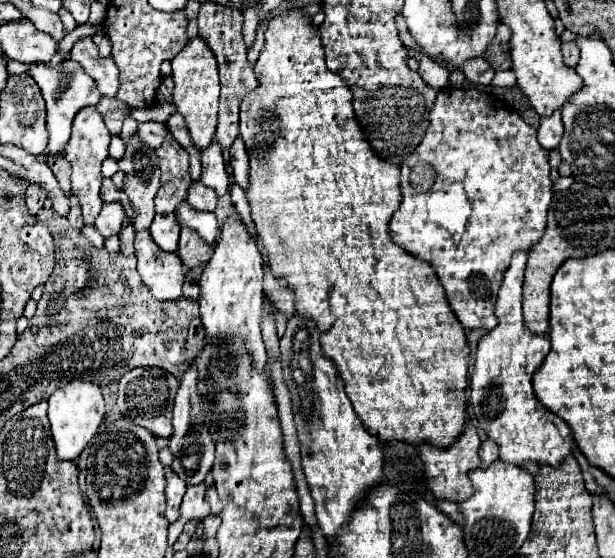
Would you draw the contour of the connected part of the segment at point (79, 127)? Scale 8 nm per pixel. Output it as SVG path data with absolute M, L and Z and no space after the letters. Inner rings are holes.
M94 107L82 109L74 119L72 137L64 149L64 159L72 165L72 193L78 197L84 225L92 225L104 205L100 197L100 183L102 183L100 165L108 157L108 145L110 145L110 131L106 129L100 113Z

